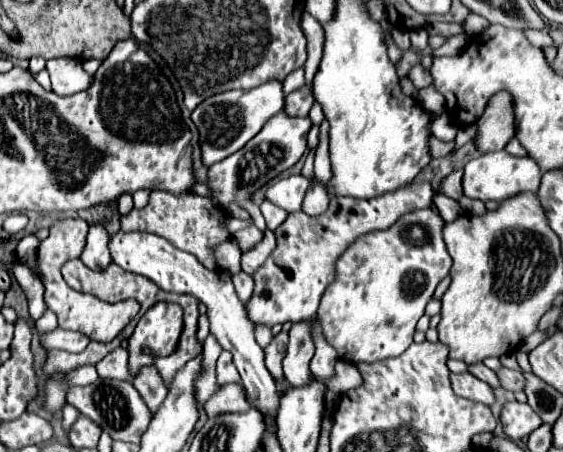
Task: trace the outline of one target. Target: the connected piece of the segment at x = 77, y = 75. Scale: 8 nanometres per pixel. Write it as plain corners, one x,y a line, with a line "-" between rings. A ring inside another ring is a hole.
74,57
52,58
46,62
46,70
52,80
52,90
60,96
72,96
88,90
92,76
82,68
82,60

